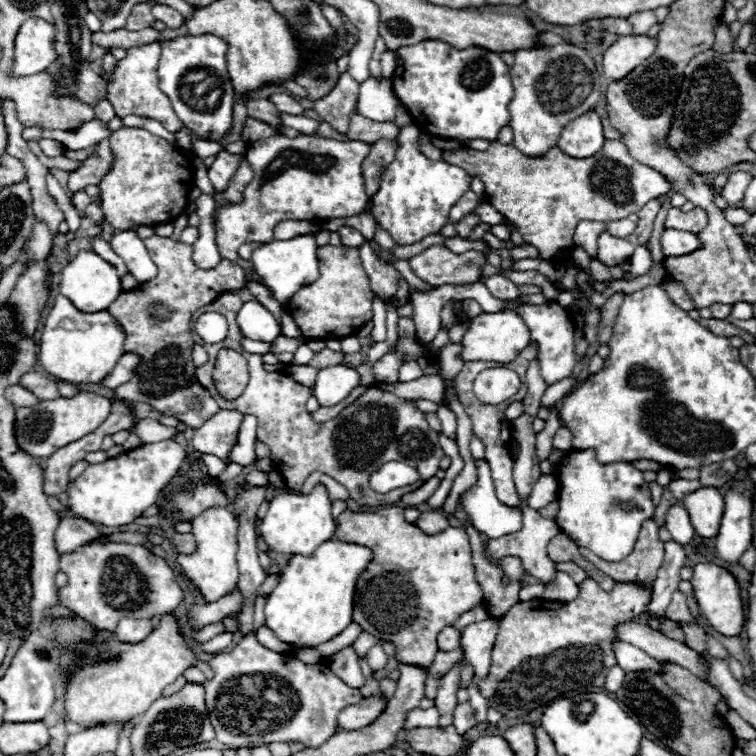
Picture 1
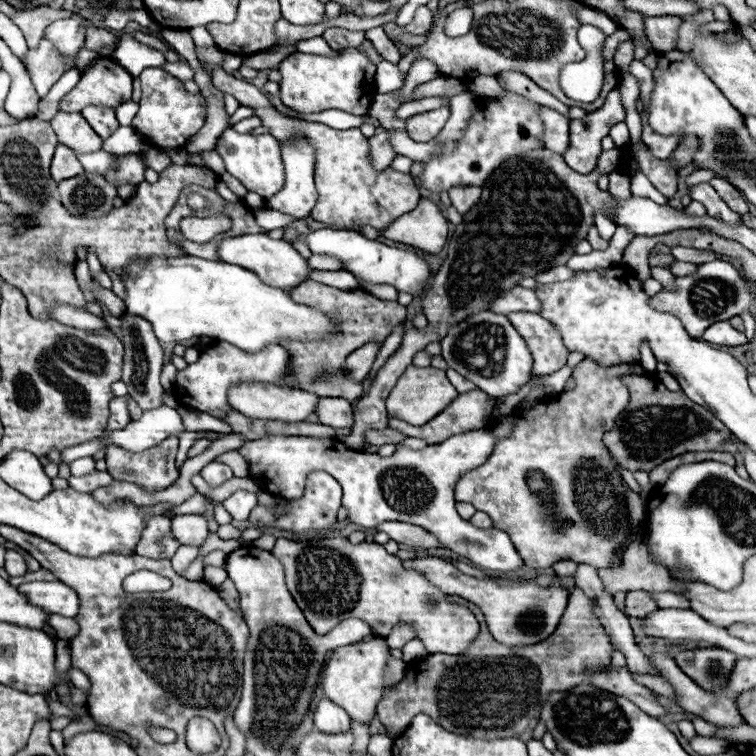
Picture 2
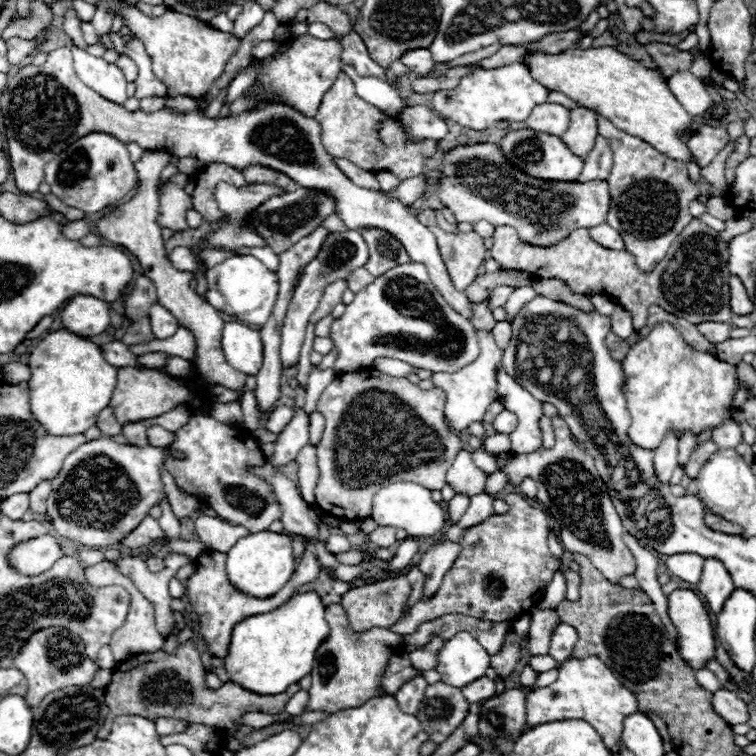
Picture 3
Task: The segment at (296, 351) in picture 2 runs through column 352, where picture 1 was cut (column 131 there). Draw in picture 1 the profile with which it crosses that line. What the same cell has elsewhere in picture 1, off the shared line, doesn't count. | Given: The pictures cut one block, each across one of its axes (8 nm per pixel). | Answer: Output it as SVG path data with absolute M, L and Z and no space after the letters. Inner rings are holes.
M150 236L144 240L144 244L158 266L158 276L138 284L134 290L122 292L120 298L116 298L116 302L112 302L108 308L126 334L124 350L138 350L138 354L144 358L136 368L132 382L120 386L116 394L124 400L146 402L154 410L174 416L190 428L200 428L220 408L194 378L196 366L192 362L194 340L190 314L216 300L224 290L244 288L244 270L228 260L222 260L212 270L200 270L194 266L192 246L180 240Z

